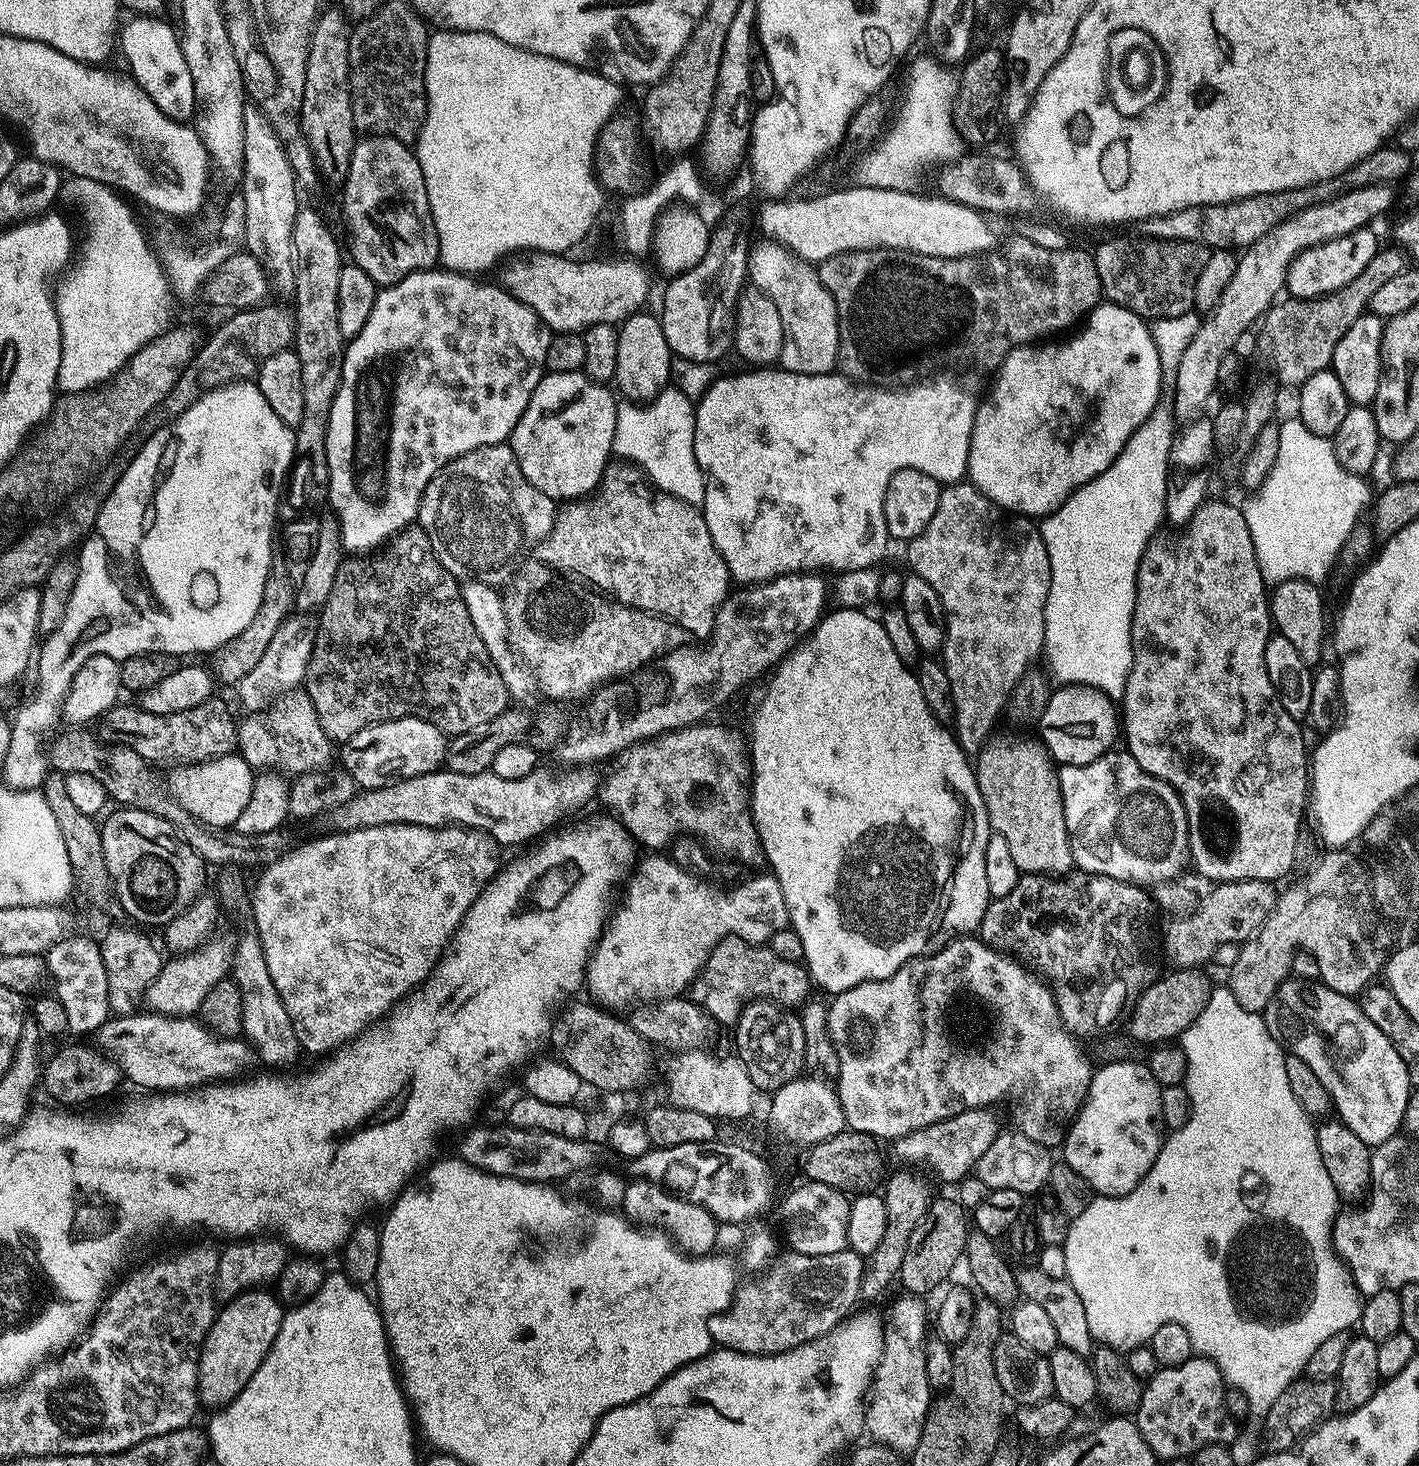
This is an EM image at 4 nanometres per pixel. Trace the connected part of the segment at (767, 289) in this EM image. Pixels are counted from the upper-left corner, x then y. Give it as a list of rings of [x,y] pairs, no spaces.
[[[763,242],[748,253],[748,280],[774,306],[782,317],[784,345],[778,364],[785,372],[829,374],[836,364],[840,346],[840,323],[834,298],[822,286],[819,271],[775,242]]]

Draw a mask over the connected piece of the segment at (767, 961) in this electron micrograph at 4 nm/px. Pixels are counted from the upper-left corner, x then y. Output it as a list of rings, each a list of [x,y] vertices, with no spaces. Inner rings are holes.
[[[728,936],[712,949],[698,977],[699,984],[699,999],[705,1013],[715,1023],[717,1020],[728,1026],[735,1025],[741,1009],[749,1000],[759,998],[771,1000],[781,1006],[796,1006],[807,1001],[810,996],[810,977],[803,963],[786,962],[786,958],[778,958],[771,947],[748,944],[741,936]]]

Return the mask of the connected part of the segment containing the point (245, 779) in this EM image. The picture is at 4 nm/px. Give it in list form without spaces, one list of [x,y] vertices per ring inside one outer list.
[[[229,754],[217,760],[207,760],[204,764],[194,764],[180,780],[178,799],[186,811],[196,820],[207,824],[213,830],[228,830],[235,825],[238,814],[246,810],[246,802],[250,802],[254,769],[239,754]]]

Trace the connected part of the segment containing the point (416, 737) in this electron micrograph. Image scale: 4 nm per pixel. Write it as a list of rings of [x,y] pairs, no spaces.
[[[407,716],[358,730],[358,734],[339,745],[338,764],[340,760],[339,767],[347,772],[357,789],[385,788],[406,778],[437,771],[447,748],[445,733],[439,732],[428,720]]]

